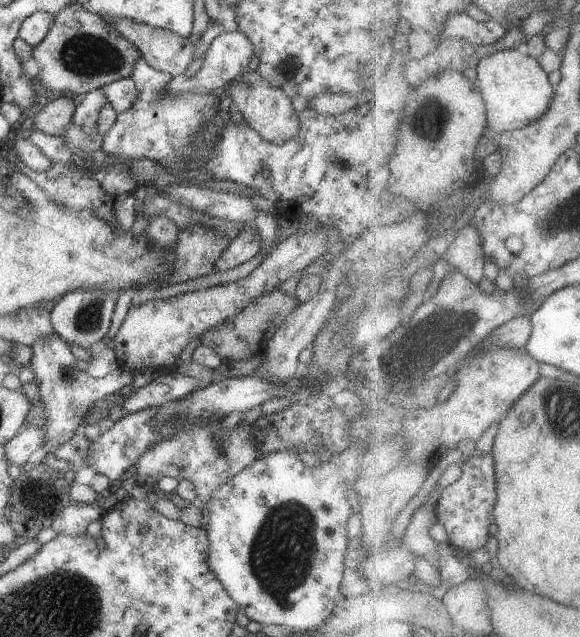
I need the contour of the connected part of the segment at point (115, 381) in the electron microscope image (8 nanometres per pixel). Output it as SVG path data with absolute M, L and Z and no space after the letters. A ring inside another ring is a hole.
M57 333L52 336L38 338L31 344L33 352L31 370L34 373L37 399L44 405L45 423L40 427L43 432L44 448L54 452L58 443L65 443L81 431L83 423L92 405L104 397L114 395L118 390L132 384L136 372L119 366L102 378L95 379L86 371L76 368L76 357L69 344Z

